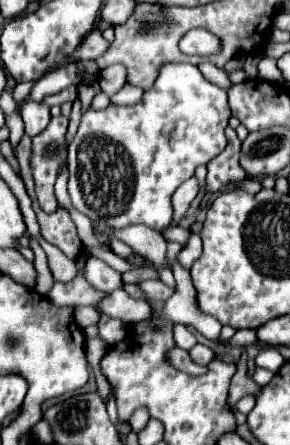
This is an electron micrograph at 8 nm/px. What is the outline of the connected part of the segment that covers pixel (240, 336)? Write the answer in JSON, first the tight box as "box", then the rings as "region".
{"box":[227,329,256,347],"region":[[[243,329],[236,332],[236,338],[230,339],[227,343],[232,347],[245,347],[245,345],[254,343],[256,341],[256,330],[255,329]]]}

